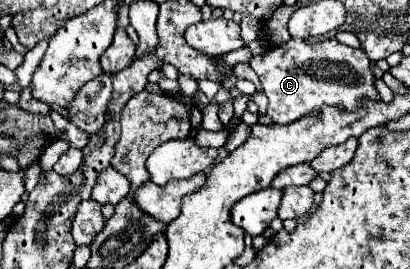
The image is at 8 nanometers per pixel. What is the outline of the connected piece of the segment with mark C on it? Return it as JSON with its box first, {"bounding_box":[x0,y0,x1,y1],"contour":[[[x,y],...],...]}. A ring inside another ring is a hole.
{"bounding_box":[249,38,381,124],"contour":[[[335,38],[315,44],[289,40],[285,46],[253,56],[249,64],[263,84],[263,92],[269,98],[267,116],[271,116],[275,124],[291,124],[305,116],[319,118],[323,106],[337,106],[345,112],[355,112],[363,108],[365,100],[381,100],[375,88],[377,78],[371,72],[367,54],[361,52],[361,48],[345,46]],[[323,62],[341,62],[349,66],[313,66]]]}

